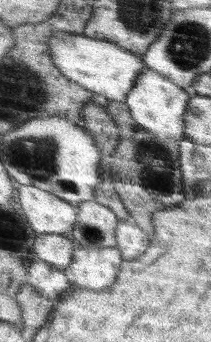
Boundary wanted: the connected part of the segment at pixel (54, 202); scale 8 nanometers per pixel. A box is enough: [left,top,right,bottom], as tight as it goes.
[19,184,79,236]

